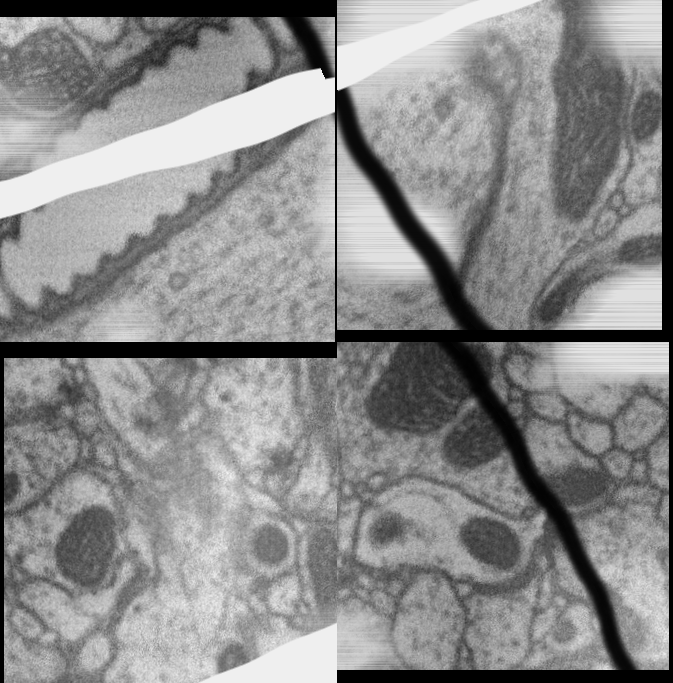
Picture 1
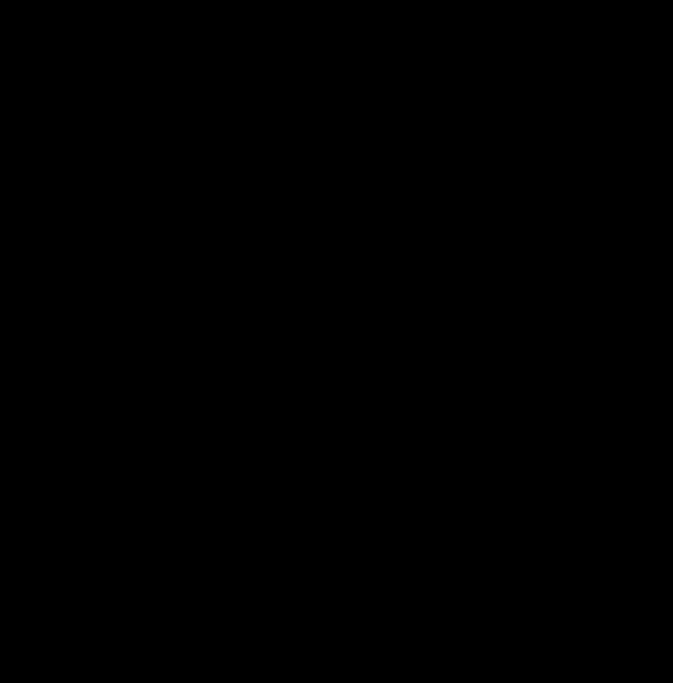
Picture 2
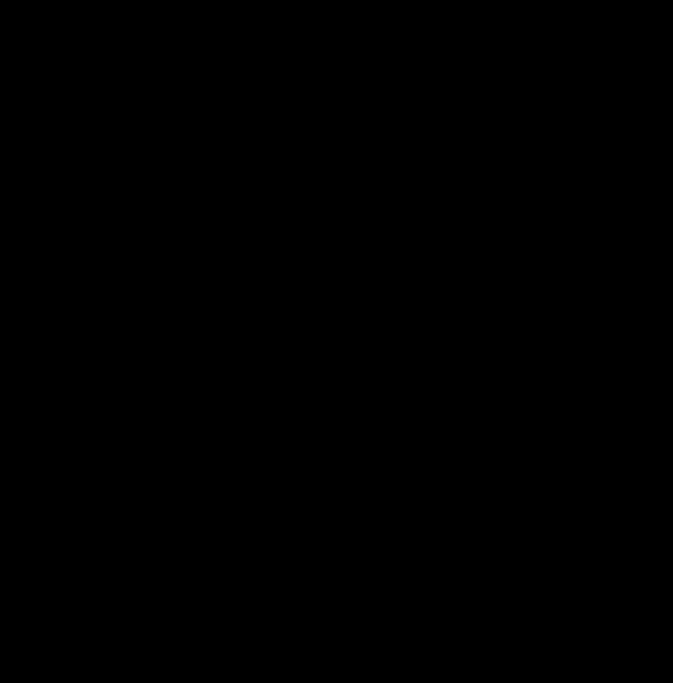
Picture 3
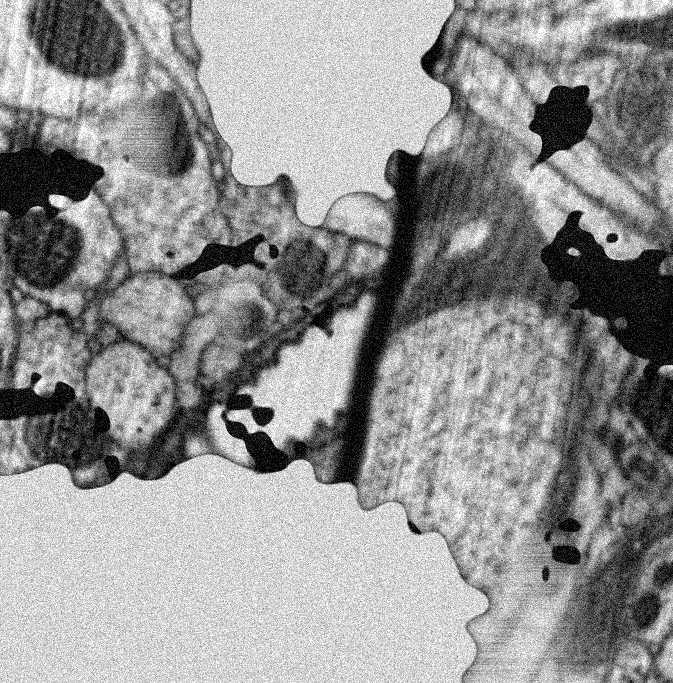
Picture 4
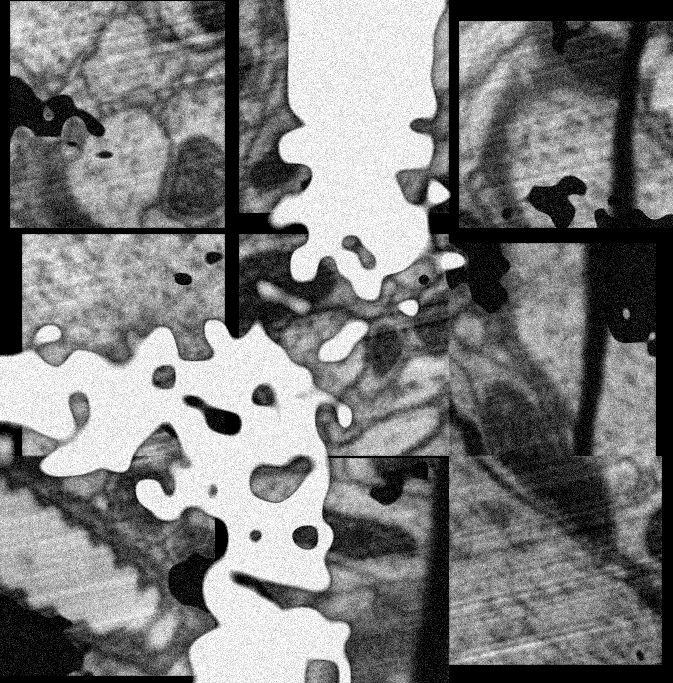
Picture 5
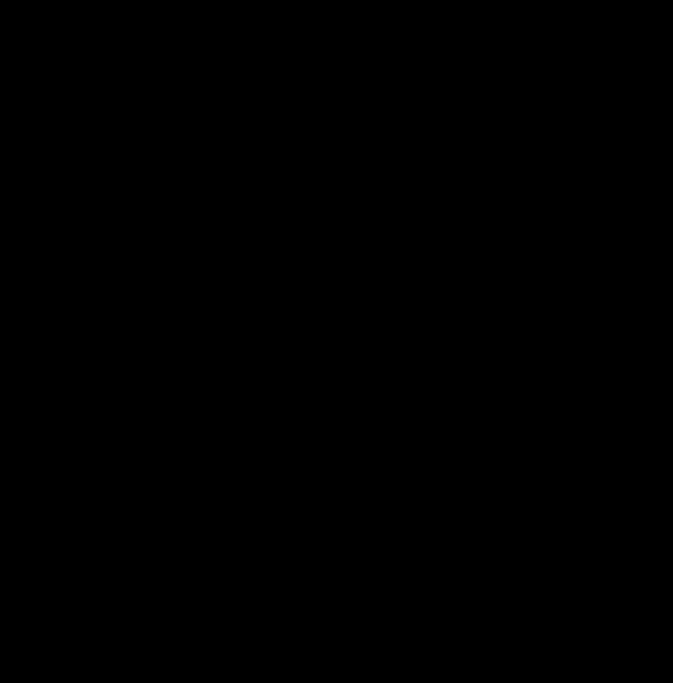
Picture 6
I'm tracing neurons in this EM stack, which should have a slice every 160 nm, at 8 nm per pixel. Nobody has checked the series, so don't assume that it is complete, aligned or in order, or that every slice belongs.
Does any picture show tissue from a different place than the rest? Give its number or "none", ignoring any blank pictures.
none

